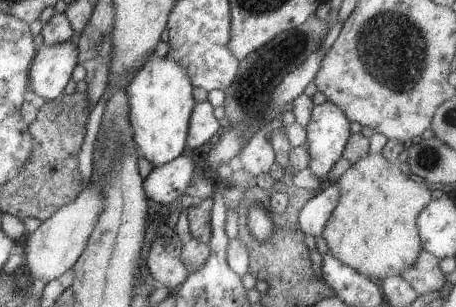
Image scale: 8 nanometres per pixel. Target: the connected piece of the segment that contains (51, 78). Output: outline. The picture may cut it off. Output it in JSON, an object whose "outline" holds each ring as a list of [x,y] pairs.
{"outline":[[[70,40],[63,44],[53,44],[53,46],[39,46],[29,67],[29,80],[27,89],[32,90],[39,98],[53,100],[63,92],[63,87],[67,80],[71,78],[71,71],[77,66],[77,46]]]}

